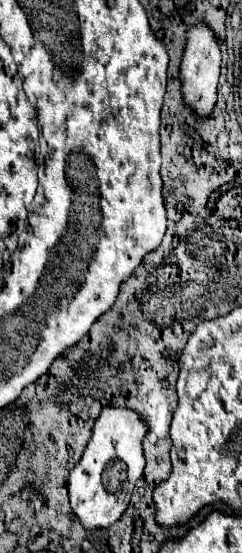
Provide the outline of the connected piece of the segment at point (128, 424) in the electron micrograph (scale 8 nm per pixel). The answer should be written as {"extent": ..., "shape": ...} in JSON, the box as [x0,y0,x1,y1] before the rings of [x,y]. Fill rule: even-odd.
{"extent":[68,406,146,530],"shape":[[[108,406],[108,408],[102,410],[100,418],[94,424],[92,438],[90,438],[86,450],[84,450],[84,456],[74,466],[74,470],[70,472],[70,478],[68,478],[70,504],[72,504],[72,510],[78,516],[78,520],[82,522],[84,528],[88,528],[88,530],[90,528],[108,528],[128,508],[128,502],[130,502],[130,492],[128,490],[132,490],[142,476],[128,474],[128,480],[126,480],[128,488],[124,486],[120,492],[110,494],[102,486],[102,472],[104,472],[106,464],[112,462],[112,460],[126,462],[128,464],[128,472],[132,472],[132,470],[144,470],[144,462],[142,462],[144,460],[144,450],[142,450],[144,434],[146,434],[146,420],[140,418],[134,410],[116,408],[116,406]]]}

